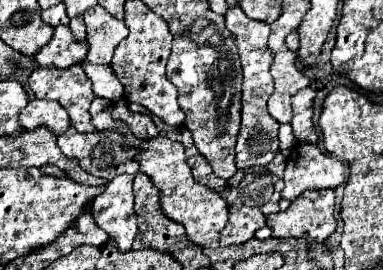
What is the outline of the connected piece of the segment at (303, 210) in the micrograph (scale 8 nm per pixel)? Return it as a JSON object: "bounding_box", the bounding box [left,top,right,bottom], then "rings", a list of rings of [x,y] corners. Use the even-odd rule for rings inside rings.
{"bounding_box":[266,191,336,243],"rings":[[[304,191],[286,211],[266,217],[272,237],[304,237],[308,243],[324,243],[336,231],[334,191]]]}

